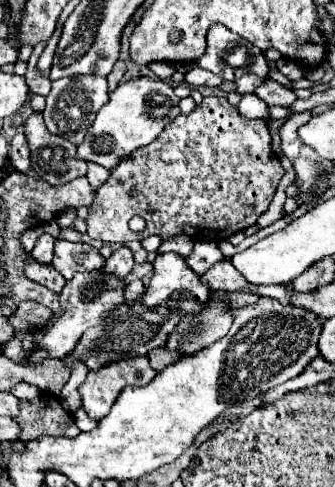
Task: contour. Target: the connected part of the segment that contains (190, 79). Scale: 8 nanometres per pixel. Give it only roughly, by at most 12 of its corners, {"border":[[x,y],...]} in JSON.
{"border":[[197,69],[185,75],[193,87],[219,87],[223,83],[211,71]]}

